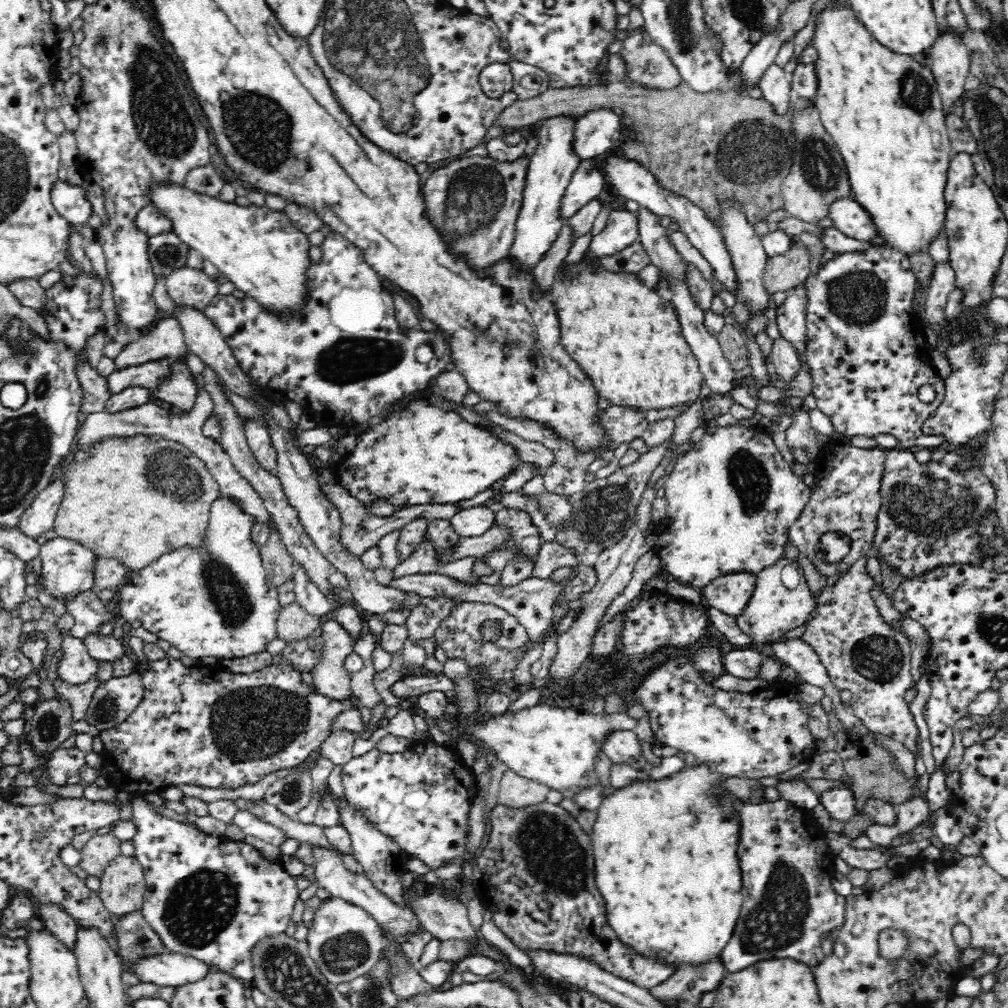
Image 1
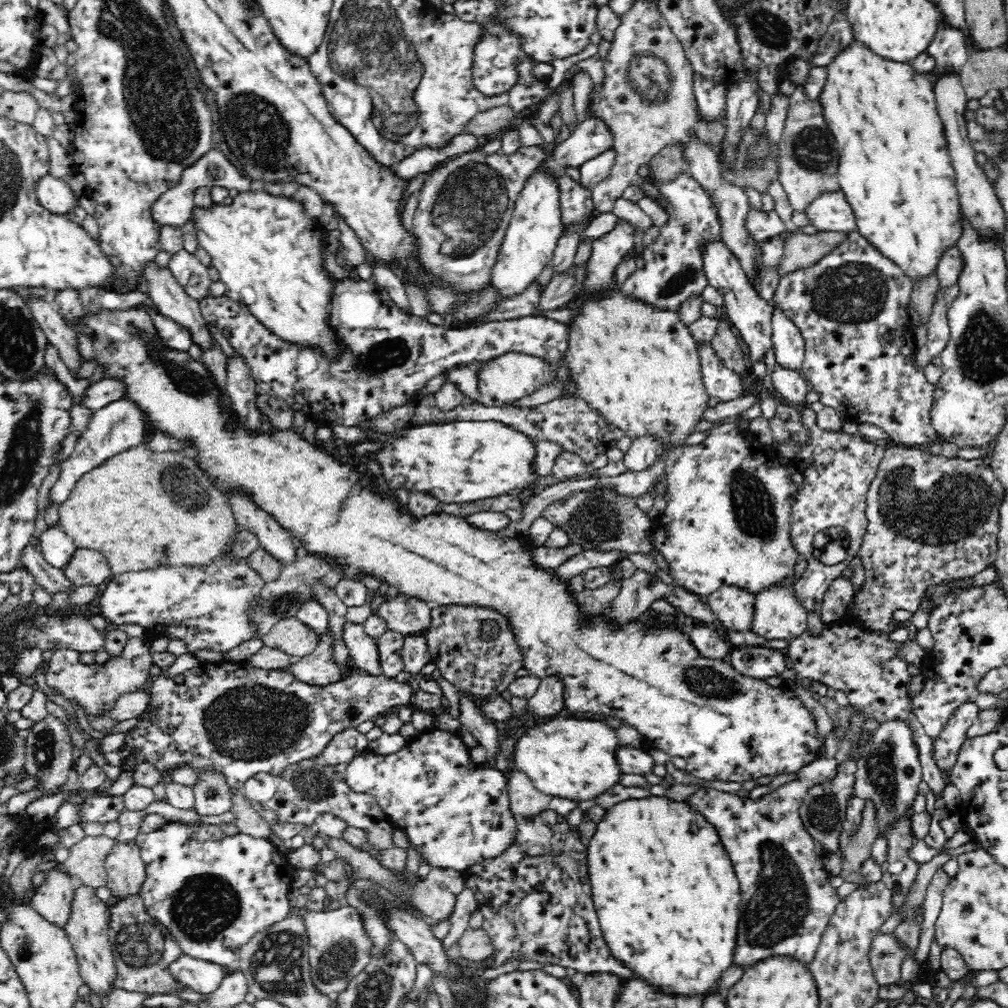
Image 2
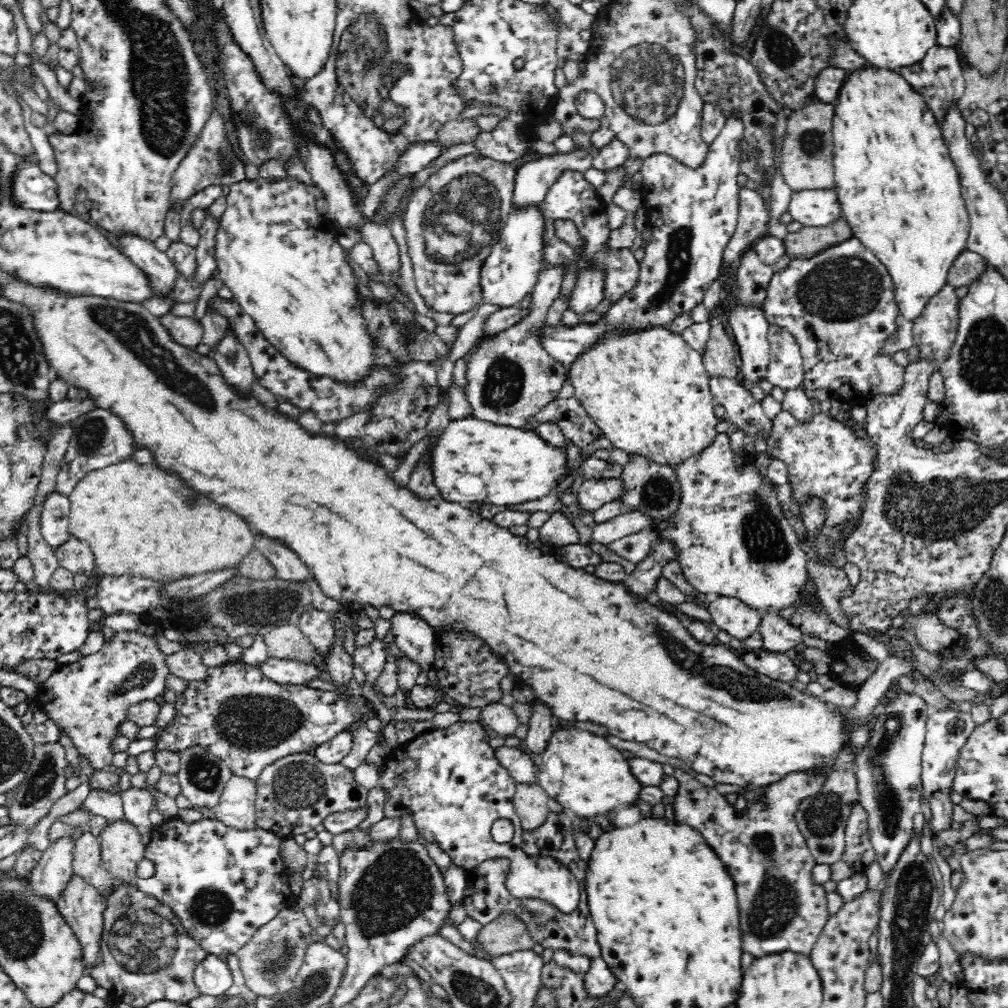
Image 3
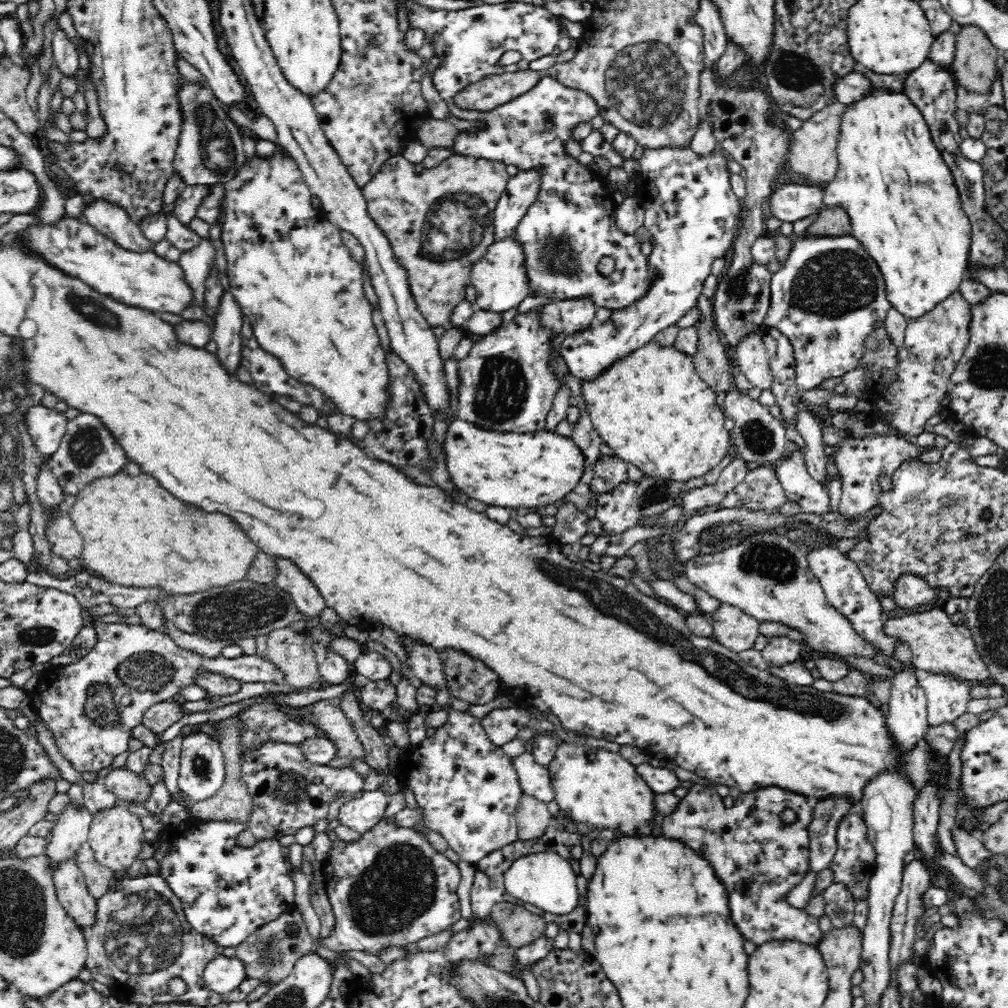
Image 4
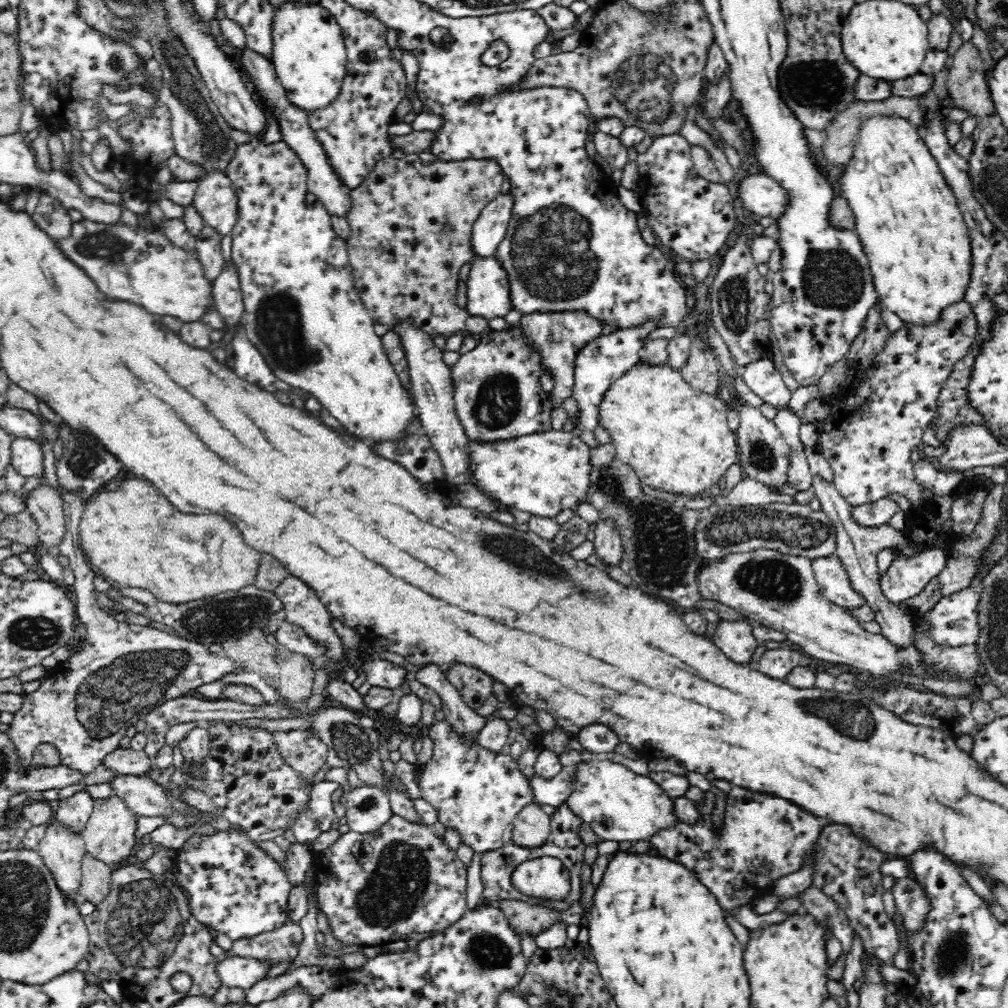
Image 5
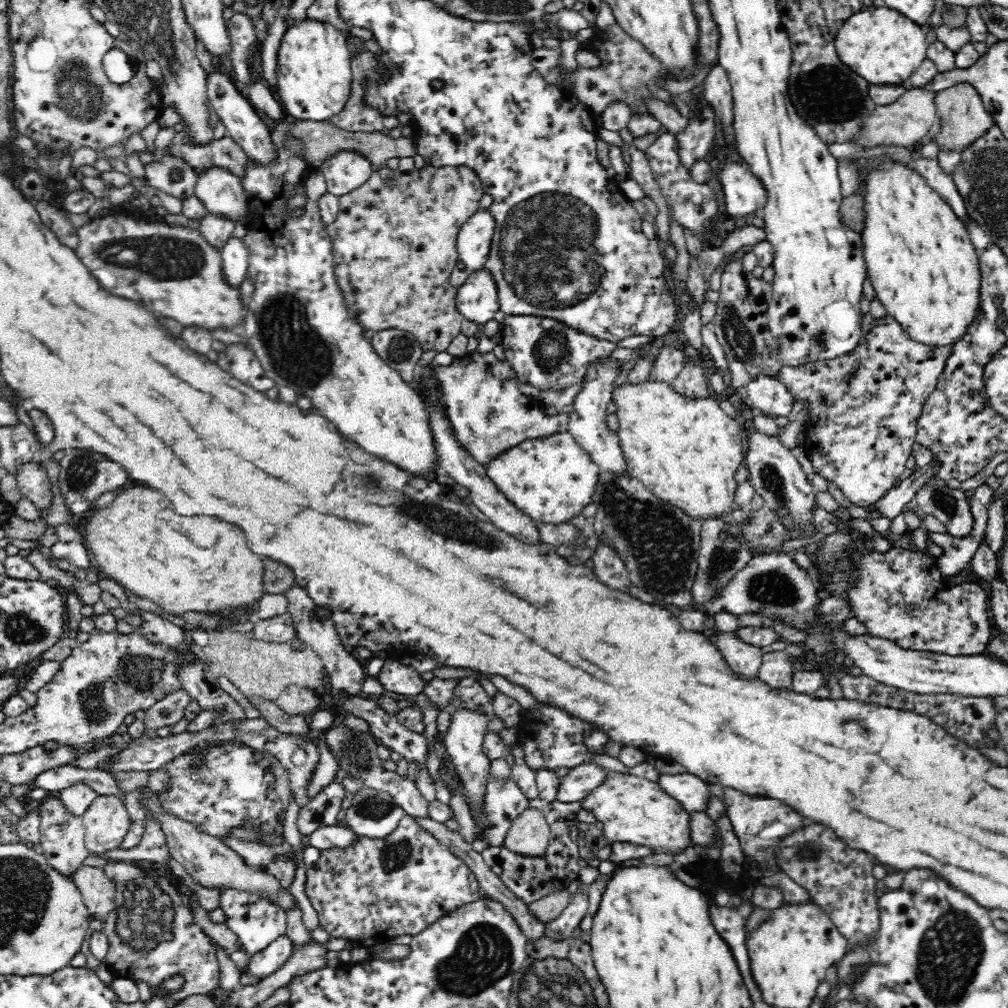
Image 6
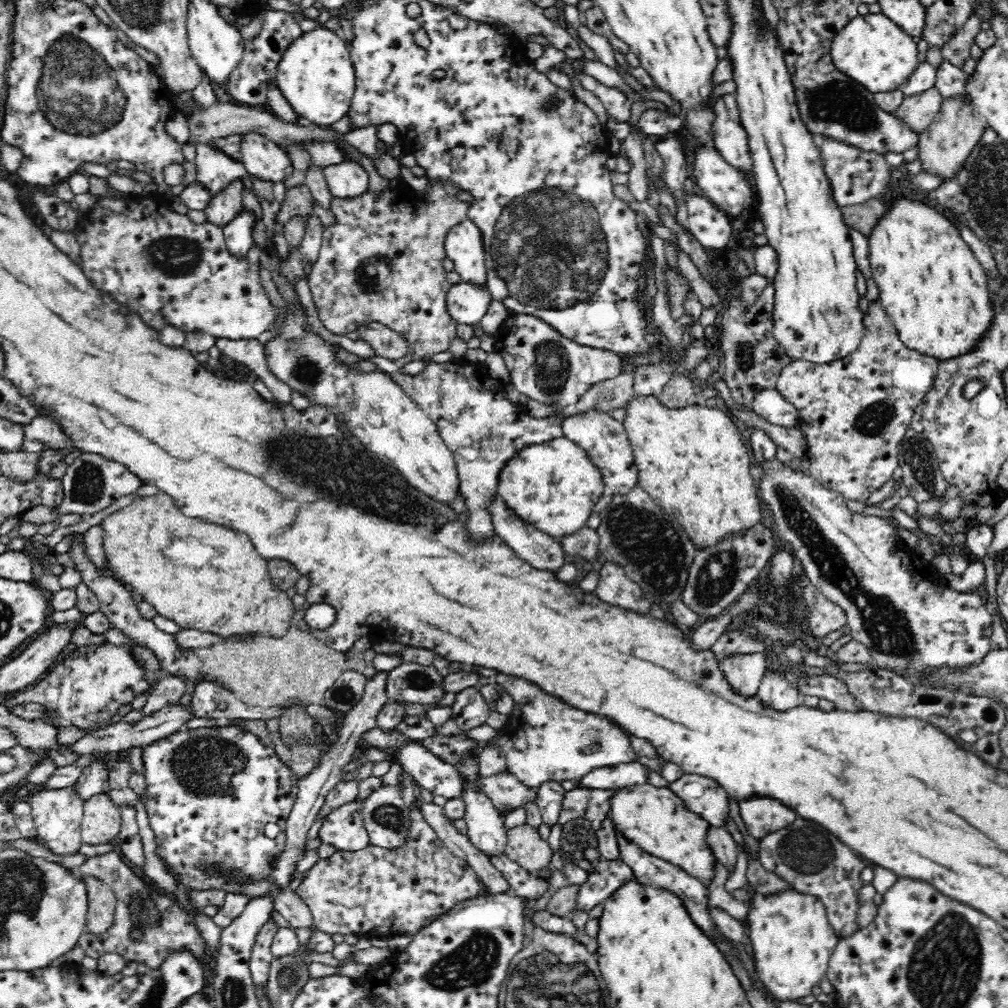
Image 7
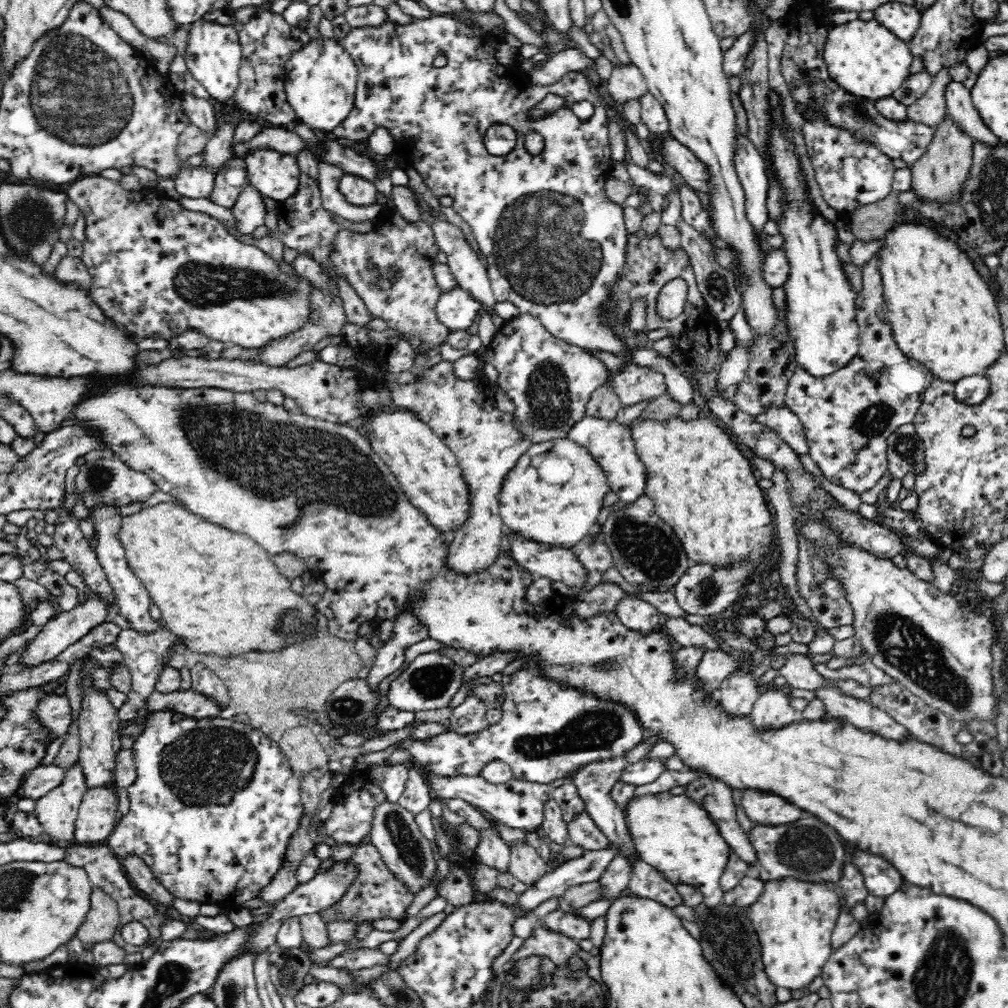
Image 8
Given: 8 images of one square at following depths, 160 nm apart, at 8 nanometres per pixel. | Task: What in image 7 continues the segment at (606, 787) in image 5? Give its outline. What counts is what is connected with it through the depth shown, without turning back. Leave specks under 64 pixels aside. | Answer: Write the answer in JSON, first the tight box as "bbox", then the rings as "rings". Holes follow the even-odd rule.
{"bbox":[609,783,716,885],"rings":[[[650,783],[623,786],[613,789],[609,796],[609,813],[617,836],[625,838],[648,854],[672,862],[688,874],[698,877],[704,885],[713,875],[712,865],[716,861],[704,837],[710,826],[699,814],[688,810],[680,797],[668,787],[652,786]]]}

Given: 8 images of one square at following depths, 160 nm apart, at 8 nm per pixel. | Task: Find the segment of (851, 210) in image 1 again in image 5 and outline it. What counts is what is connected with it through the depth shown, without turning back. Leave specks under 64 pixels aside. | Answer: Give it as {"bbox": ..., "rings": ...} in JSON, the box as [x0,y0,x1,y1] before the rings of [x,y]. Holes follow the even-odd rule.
{"bbox":[738,173,793,222],"rings":[[[762,173],[744,178],[738,194],[746,210],[757,218],[770,217],[776,222],[787,214],[793,200],[786,187]]]}

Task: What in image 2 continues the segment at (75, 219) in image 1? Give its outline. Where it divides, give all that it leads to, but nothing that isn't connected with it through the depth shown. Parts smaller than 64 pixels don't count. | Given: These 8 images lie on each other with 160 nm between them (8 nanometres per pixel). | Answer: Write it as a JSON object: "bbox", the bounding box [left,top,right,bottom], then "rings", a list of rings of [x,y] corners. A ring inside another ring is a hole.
{"bbox":[38,175,81,215],"rings":[[[50,175],[39,183],[38,197],[40,203],[53,215],[70,214],[81,199],[70,190],[64,180]]]}

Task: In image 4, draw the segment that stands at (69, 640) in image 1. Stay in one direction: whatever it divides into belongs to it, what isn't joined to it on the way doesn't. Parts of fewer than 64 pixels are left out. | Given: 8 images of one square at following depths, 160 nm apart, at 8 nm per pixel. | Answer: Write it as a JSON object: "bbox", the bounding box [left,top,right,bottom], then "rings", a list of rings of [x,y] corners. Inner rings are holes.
{"bbox":[30,618,287,773],"rings":[[[98,618],[93,625],[97,633],[97,644],[92,651],[76,664],[52,665],[40,674],[38,686],[30,694],[33,710],[50,727],[63,756],[68,758],[72,768],[79,773],[99,772],[112,766],[116,756],[129,750],[129,730],[141,722],[143,712],[156,703],[171,701],[182,689],[194,684],[198,669],[208,669],[241,683],[272,682],[285,685],[287,682],[284,671],[264,657],[243,654],[235,659],[224,658],[222,655],[215,660],[202,659],[178,648],[166,632],[151,630],[142,624],[105,624]]]}

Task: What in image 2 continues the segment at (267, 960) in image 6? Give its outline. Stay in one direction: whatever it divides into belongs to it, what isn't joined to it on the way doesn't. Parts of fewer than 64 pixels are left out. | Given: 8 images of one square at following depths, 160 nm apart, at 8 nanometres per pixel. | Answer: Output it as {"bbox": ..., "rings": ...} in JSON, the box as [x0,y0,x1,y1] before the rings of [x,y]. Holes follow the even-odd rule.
{"bbox":[167,953,228,993],"rings":[[[182,953],[167,964],[167,973],[179,984],[199,993],[215,991],[228,972],[221,966]]]}

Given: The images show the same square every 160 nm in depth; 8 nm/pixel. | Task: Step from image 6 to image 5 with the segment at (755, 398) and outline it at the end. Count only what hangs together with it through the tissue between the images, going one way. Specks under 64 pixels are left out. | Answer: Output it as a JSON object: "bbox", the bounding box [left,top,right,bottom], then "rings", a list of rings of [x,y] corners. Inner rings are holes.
{"bbox":[742,358,791,408],"rings":[[[759,358],[745,364],[742,380],[764,403],[776,408],[786,407],[791,399],[791,391],[784,385],[772,358]]]}

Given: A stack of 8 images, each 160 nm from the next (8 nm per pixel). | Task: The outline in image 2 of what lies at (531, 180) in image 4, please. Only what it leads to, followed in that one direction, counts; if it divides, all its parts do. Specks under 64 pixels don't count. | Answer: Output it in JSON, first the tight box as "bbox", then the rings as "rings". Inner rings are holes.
{"bbox":[541,117,613,176],"rings":[[[586,117],[570,130],[570,136],[556,146],[554,153],[541,164],[555,176],[568,167],[578,168],[584,162],[613,149],[613,132],[604,119]]]}

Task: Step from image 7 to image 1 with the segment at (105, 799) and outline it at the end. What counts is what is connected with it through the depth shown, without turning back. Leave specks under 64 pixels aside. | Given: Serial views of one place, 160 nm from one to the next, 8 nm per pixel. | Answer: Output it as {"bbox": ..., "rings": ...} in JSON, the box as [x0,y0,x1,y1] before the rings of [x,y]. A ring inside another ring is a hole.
{"bbox":[99,856,147,918],"rings":[[[116,856],[100,877],[99,897],[110,915],[120,918],[141,911],[147,882],[143,866],[135,857]]]}

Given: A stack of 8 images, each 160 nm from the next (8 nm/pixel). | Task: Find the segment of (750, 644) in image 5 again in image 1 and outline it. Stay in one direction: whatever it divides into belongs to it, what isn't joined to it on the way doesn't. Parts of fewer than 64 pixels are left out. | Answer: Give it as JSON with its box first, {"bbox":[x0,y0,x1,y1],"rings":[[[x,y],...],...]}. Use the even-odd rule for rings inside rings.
{"bbox":[699,571,757,618],"rings":[[[748,571],[723,574],[712,579],[699,592],[705,602],[732,618],[740,616],[755,589],[757,575]]]}

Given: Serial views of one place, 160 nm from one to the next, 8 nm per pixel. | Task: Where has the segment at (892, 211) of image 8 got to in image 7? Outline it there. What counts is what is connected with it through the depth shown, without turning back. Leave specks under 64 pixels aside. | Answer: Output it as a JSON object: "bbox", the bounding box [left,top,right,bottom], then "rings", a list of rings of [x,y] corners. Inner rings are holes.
{"bbox":[841,198,884,237],"rings":[[[870,198],[862,204],[844,206],[841,212],[844,222],[852,230],[858,230],[867,237],[877,221],[884,216],[884,202],[881,198]]]}

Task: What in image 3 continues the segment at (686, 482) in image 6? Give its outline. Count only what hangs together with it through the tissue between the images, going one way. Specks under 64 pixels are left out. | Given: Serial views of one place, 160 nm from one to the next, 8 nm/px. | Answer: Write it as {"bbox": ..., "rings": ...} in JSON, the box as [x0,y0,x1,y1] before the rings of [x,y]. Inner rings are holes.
{"bbox":[567,325,721,466],"rings":[[[652,325],[643,329],[634,329],[628,327],[608,327],[604,329],[594,340],[586,347],[568,366],[567,381],[574,391],[574,396],[581,402],[581,405],[587,410],[587,413],[595,420],[595,424],[604,432],[604,436],[612,442],[613,446],[625,450],[627,453],[640,453],[648,455],[652,460],[674,466],[682,459],[690,455],[699,453],[715,437],[716,426],[721,421],[714,414],[713,408],[716,402],[713,400],[711,390],[709,389],[710,376],[705,369],[703,355],[694,350],[688,342],[682,337],[682,333],[676,333],[664,325]]]}

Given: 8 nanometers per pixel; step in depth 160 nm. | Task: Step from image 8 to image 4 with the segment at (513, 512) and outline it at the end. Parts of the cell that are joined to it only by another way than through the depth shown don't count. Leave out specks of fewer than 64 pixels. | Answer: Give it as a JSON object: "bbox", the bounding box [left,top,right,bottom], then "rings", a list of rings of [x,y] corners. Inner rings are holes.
{"bbox":[444,418,584,511],"rings":[[[455,418],[444,436],[444,462],[448,478],[462,496],[474,498],[478,486],[486,486],[487,506],[544,508],[551,511],[580,482],[584,455],[572,440],[557,432],[504,432],[486,430],[474,422]]]}

